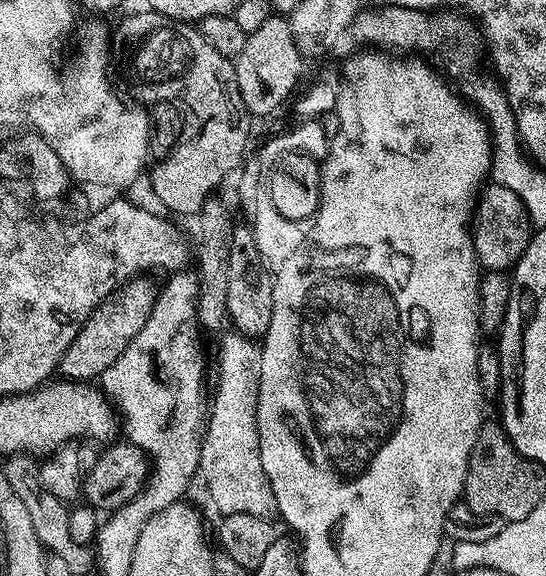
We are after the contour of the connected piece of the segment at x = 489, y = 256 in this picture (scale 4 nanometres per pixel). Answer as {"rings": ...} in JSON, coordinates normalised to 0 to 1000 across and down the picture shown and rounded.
{"rings":[[[896,316],[872,335],[863,370],[863,405],[875,460],[899,472],[930,474],[945,467],[951,448],[958,448],[958,434],[965,434],[969,425],[969,373],[947,337],[925,323]]]}

